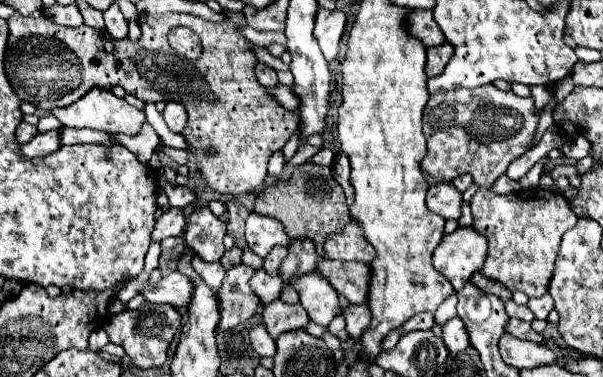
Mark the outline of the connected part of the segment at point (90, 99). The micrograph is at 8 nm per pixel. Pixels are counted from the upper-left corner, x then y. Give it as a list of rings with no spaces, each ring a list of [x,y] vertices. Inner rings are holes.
[[[94,87],[90,89],[80,101],[74,105],[68,105],[64,109],[52,109],[52,115],[64,125],[64,127],[88,127],[104,133],[124,133],[124,135],[136,135],[146,121],[146,115],[142,109],[136,109],[128,105],[124,99],[116,97],[112,91]]]

